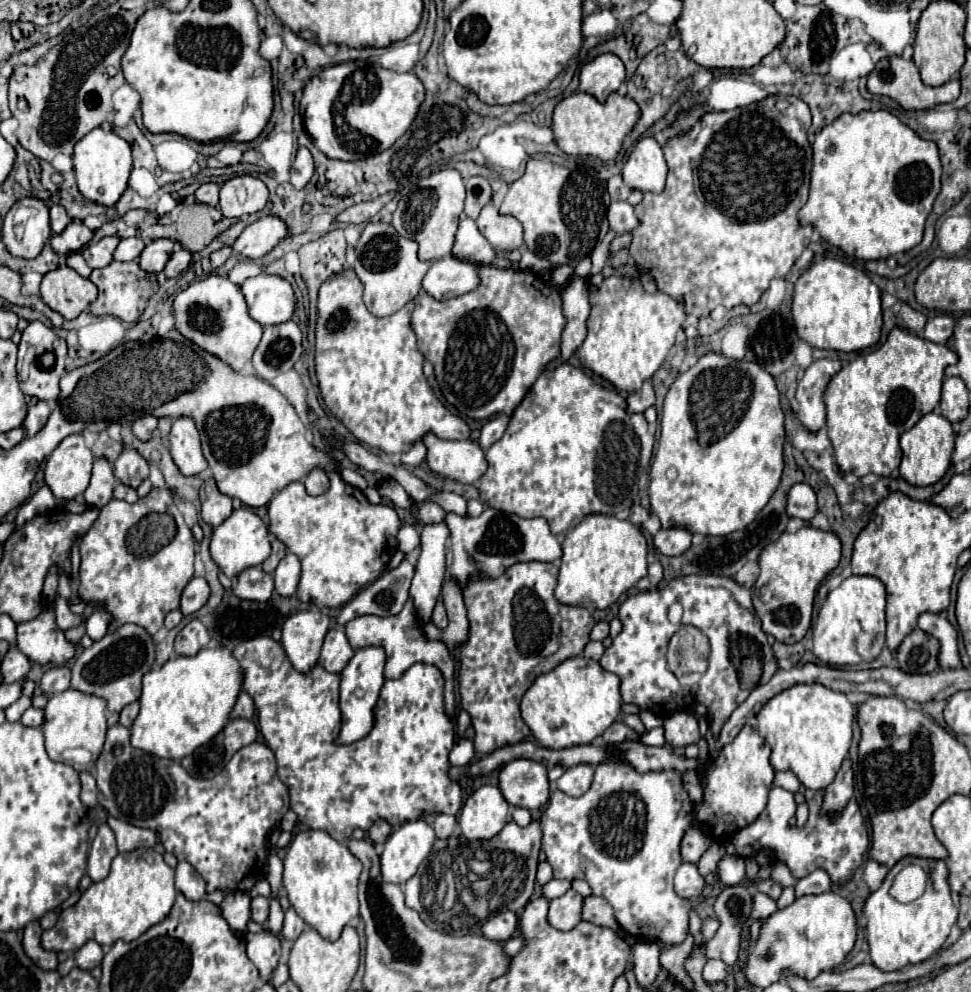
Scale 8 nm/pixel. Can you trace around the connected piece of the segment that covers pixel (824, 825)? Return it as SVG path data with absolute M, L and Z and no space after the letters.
M771 787L765 811L759 815L755 823L747 825L743 831L733 835L733 839L727 843L727 851L731 853L733 845L733 851L739 857L751 857L761 849L769 849L777 861L787 863L793 877L797 879L809 875L815 869L825 869L831 875L833 883L847 881L853 875L853 871L861 865L863 853L869 847L869 833L855 799L849 801L843 813L825 817L821 813L821 797L823 793L817 791L815 797L809 801L809 821L805 827L799 829L789 825L789 819L795 815L793 793L785 791L783 787Z

